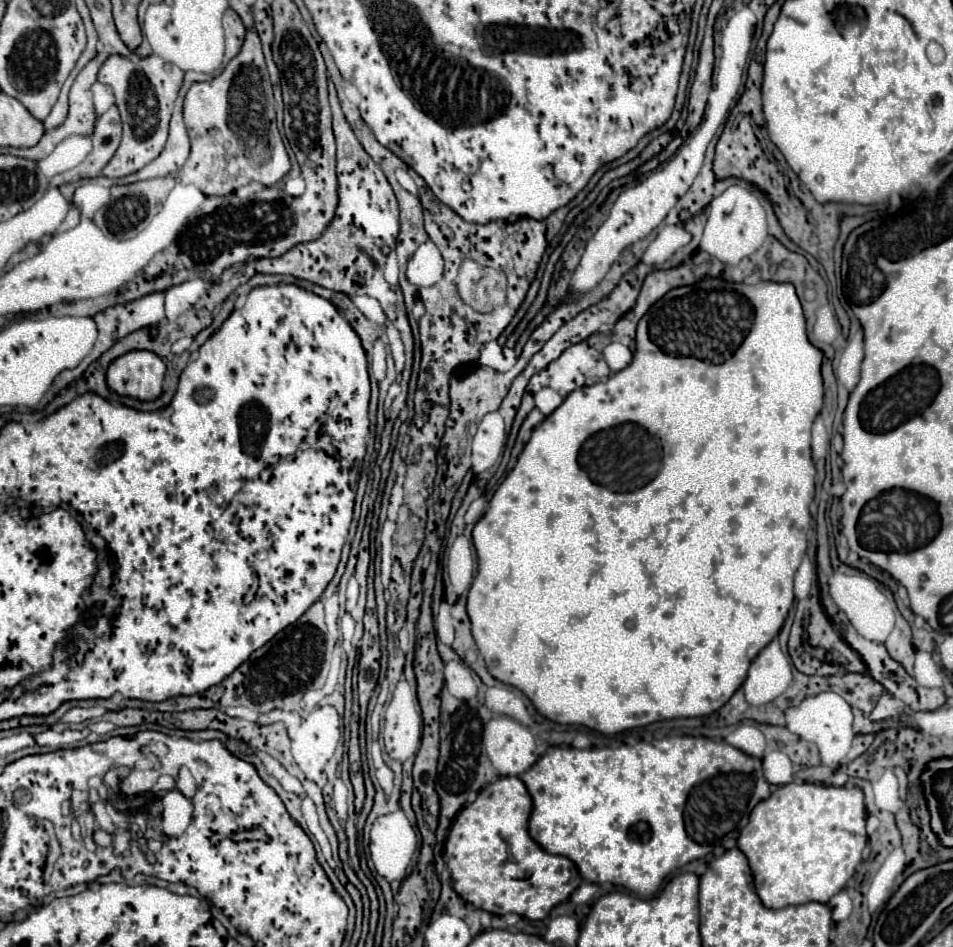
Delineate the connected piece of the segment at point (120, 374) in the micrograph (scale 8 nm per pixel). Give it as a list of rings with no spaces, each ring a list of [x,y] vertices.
[[[130,351],[112,361],[106,373],[110,389],[140,401],[154,401],[162,395],[166,375],[164,361],[152,351]]]

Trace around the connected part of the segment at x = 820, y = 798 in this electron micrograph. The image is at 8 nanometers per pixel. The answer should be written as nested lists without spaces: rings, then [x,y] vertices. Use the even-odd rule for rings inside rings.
[[[788,783],[774,789],[768,799],[756,805],[737,840],[754,871],[758,897],[770,909],[808,901],[828,903],[854,875],[866,843],[862,789],[814,783]]]

